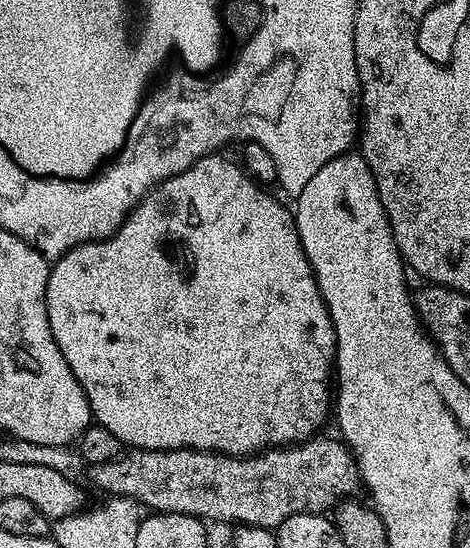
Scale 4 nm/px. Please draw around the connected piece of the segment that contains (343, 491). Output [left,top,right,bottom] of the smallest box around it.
[87,435,362,531]

